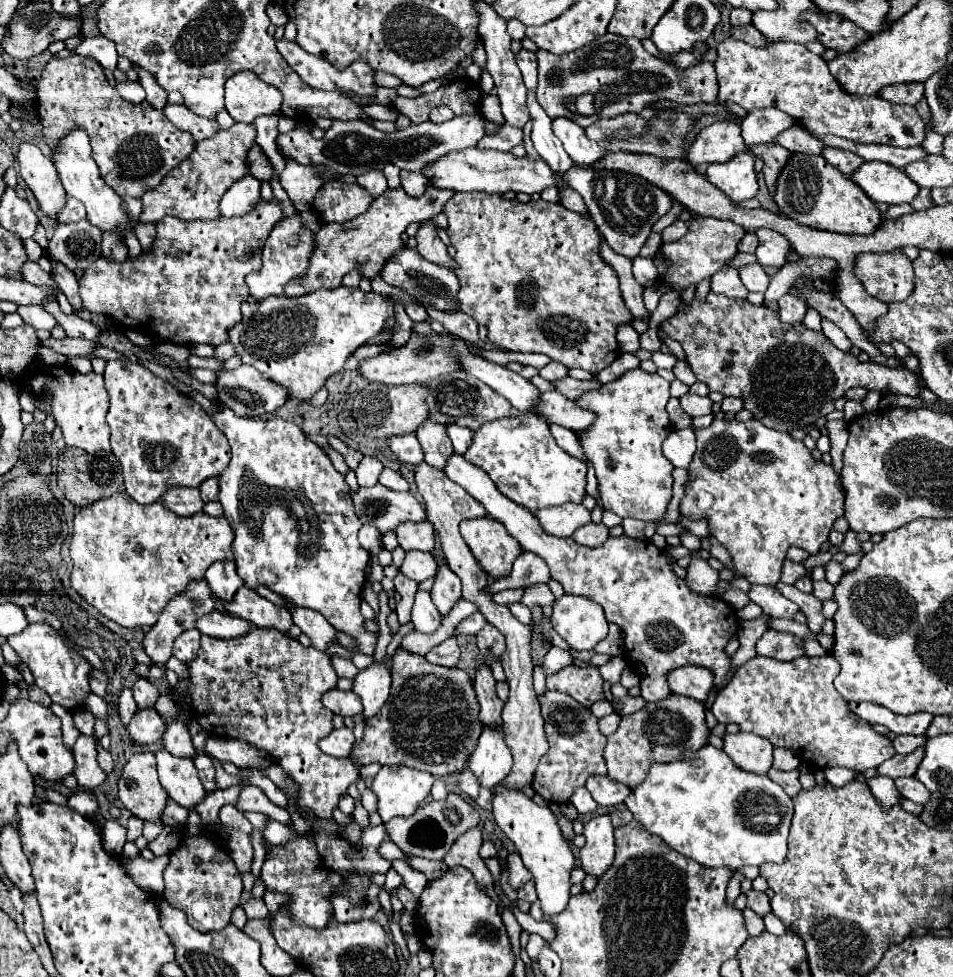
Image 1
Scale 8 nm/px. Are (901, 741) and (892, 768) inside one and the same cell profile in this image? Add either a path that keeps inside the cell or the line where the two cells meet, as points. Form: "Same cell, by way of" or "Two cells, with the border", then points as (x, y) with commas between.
Two cells, with the border (897, 754), (909, 755), (916, 751), (916, 749), (925, 747)

